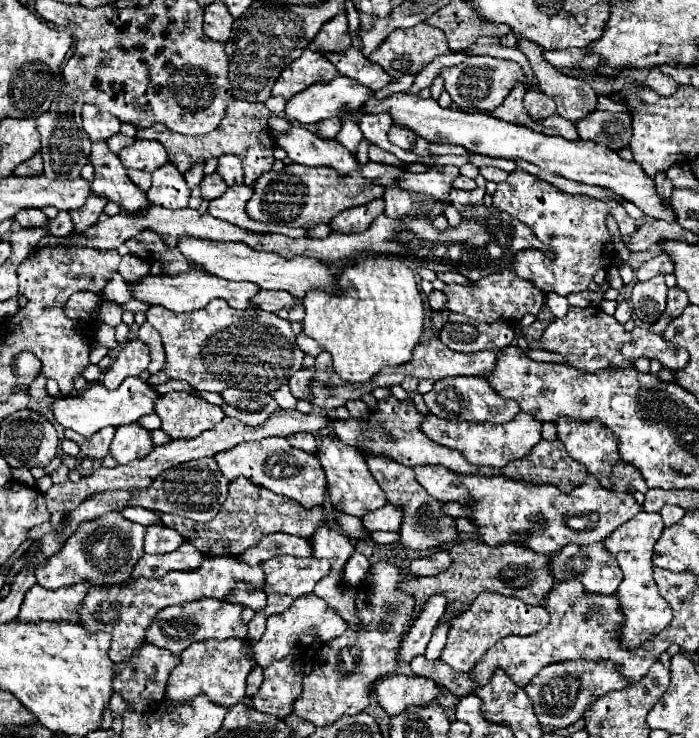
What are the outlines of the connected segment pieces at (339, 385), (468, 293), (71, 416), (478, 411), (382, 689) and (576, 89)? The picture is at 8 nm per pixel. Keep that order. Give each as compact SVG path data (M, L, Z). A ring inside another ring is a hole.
M326 351L316 357L316 375L318 379L312 381L312 393L314 393L312 405L320 409L332 411L350 399L360 399L366 393L364 383L352 385L348 381L342 381L332 371L332 357Z
M506 267L498 275L488 275L472 285L458 285L458 283L448 283L442 293L446 295L446 309L448 311L458 311L464 313L476 321L484 323L494 323L494 321L508 321L516 323L520 321L526 313L538 315L542 309L542 293L536 287L530 287L532 283L526 279L520 279L516 273L512 273L512 267Z
M128 377L114 391L106 389L104 385L92 385L92 387L84 389L82 393L78 393L76 397L68 395L68 397L56 399L50 405L50 411L64 429L72 429L84 437L92 437L96 431L100 431L108 425L112 425L112 427L128 425L148 413L154 413L152 405L154 405L156 397L158 397L158 393L148 383L144 383L140 377Z
M448 377L434 383L434 389L424 395L426 407L432 415L452 421L490 421L490 423L508 423L520 411L516 401L502 399L488 385L484 377Z
M386 675L372 683L370 689L388 715L402 713L408 705L428 705L440 693L440 687L432 679L418 675Z
M514 33L514 35L516 35L516 41L518 41L516 47L518 47L518 49L528 57L528 61L530 61L532 73L534 73L534 77L536 77L536 81L538 81L538 89L556 101L556 105L558 105L558 115L562 115L562 117L566 117L568 121L574 123L574 121L586 117L588 113L592 113L592 111L596 109L596 93L594 93L594 89L592 89L584 79L580 79L580 77L568 77L568 75L558 73L558 71L544 59L544 55L542 55L544 49L542 49L540 45L536 45L534 41L528 41L528 39L522 37L520 33Z

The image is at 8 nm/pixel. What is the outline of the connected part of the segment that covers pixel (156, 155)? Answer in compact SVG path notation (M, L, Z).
M136 139L132 145L124 147L118 153L118 157L126 169L140 169L148 173L168 163L164 145L160 141L146 141L146 139Z

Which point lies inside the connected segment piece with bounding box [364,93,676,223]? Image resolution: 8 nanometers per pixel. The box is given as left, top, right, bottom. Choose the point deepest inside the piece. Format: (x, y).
(583, 161)

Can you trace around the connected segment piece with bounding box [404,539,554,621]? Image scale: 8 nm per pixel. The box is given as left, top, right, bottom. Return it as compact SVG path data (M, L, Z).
M464 539L456 545L452 545L452 567L436 577L410 577L404 583L404 589L416 597L416 613L412 621L418 617L420 607L432 593L444 593L448 601L464 599L464 601L474 601L482 591L492 591L500 593L506 597L518 597L528 605L542 605L544 597L550 593L554 585L552 577L552 565L550 565L550 555L540 555L532 553L524 545L516 543L504 543L498 547L484 545L484 541L478 539Z

